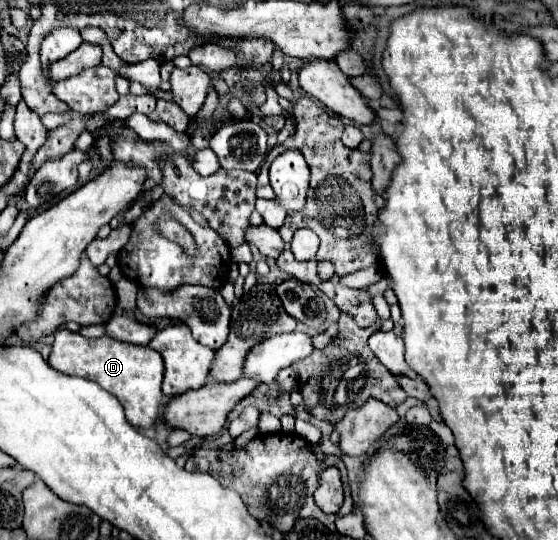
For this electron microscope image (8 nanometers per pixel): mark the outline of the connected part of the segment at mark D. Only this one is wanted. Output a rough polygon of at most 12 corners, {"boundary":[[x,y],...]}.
{"boundary":[[55,332],[47,360],[97,382],[135,428],[161,414],[163,360],[111,336]]}

